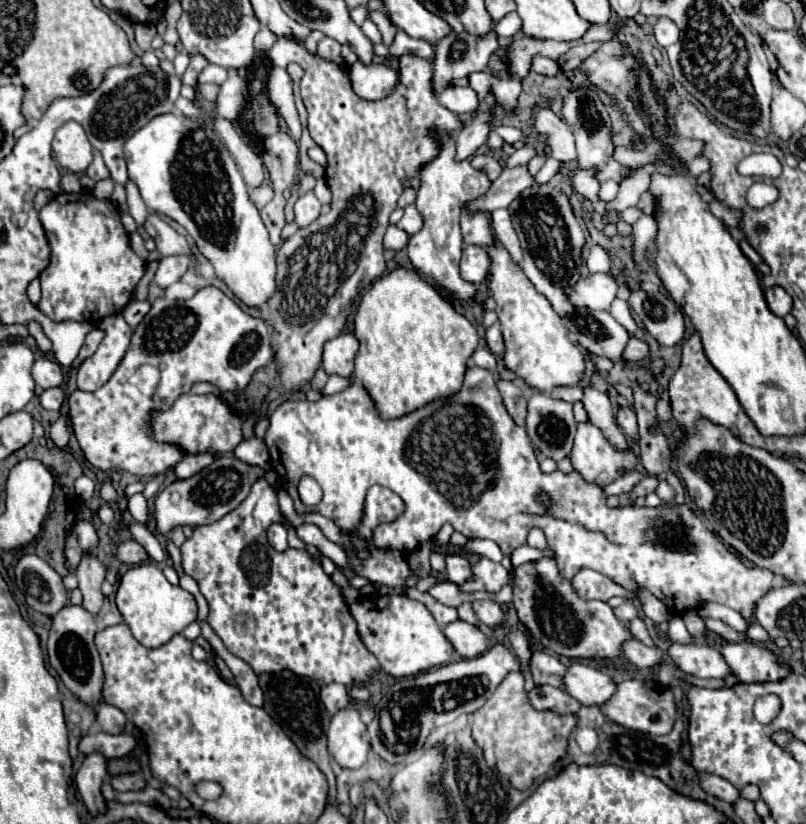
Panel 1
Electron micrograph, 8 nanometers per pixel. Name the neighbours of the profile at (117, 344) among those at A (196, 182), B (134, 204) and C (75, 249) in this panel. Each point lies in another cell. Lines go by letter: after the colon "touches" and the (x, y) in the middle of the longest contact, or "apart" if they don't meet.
A: apart
B: apart
C: touches (108, 316)

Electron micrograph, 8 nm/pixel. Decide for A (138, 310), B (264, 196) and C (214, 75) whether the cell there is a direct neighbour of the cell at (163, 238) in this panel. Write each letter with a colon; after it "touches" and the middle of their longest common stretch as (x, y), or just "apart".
A: apart
B: apart
C: apart

